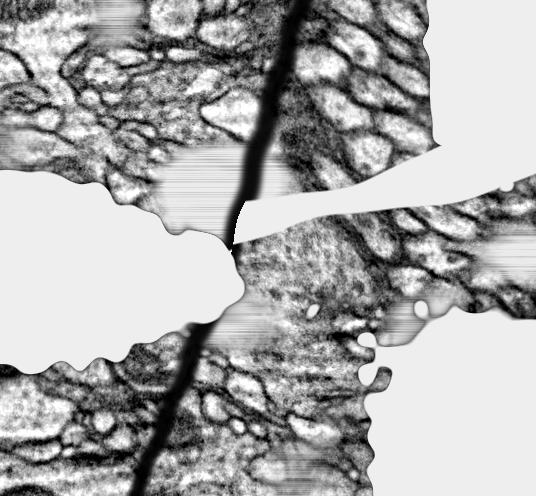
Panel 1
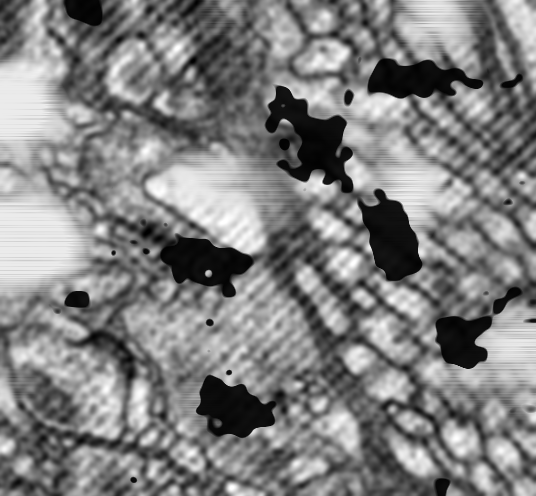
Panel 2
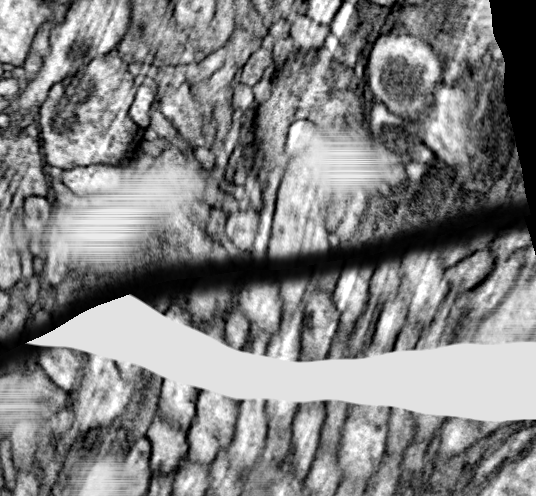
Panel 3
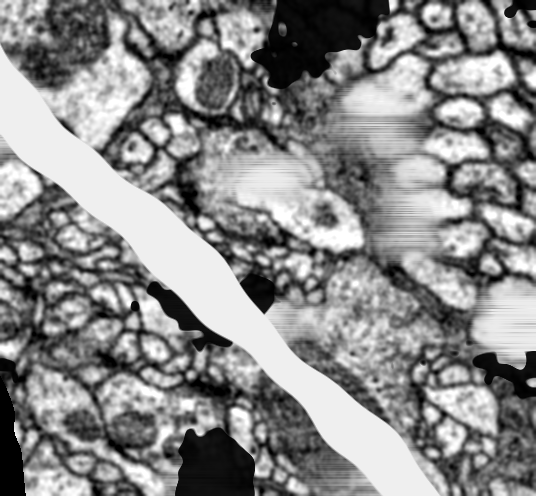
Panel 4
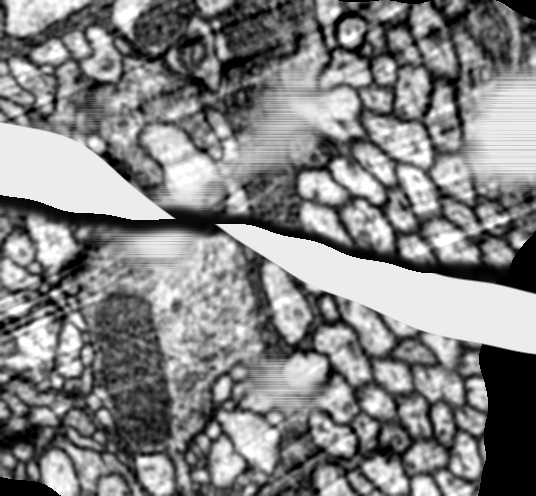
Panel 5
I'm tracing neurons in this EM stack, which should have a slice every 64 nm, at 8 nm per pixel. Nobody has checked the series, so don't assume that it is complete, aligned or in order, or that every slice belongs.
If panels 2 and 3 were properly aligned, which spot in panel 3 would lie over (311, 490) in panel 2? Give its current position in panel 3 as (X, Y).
(36, 375)

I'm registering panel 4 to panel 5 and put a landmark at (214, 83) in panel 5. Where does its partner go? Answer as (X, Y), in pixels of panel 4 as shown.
(279, 117)

